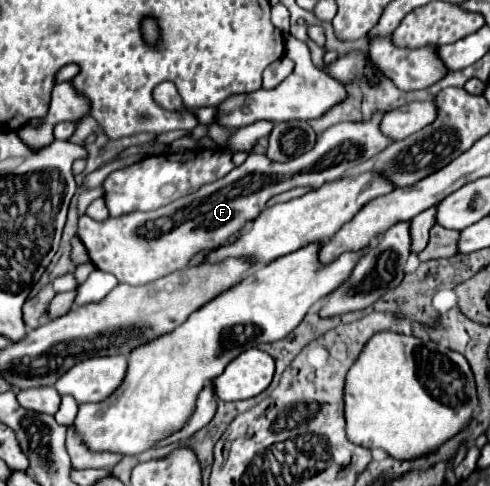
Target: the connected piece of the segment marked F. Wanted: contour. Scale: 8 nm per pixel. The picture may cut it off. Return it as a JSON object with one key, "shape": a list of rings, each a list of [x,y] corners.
{"shape":[[[375,111],[369,121],[347,121],[333,125],[317,137],[311,151],[285,163],[273,163],[265,155],[251,153],[245,163],[229,171],[229,175],[207,183],[195,193],[175,199],[177,203],[169,203],[167,207],[155,211],[133,211],[119,217],[107,217],[105,221],[95,221],[81,215],[77,235],[85,243],[97,269],[113,273],[119,283],[151,283],[173,271],[185,269],[195,253],[225,243],[229,235],[239,231],[247,221],[253,221],[271,197],[303,185],[317,189],[325,181],[341,179],[347,169],[381,153],[389,143],[393,143],[393,139],[379,129],[383,115],[385,111]]]}

